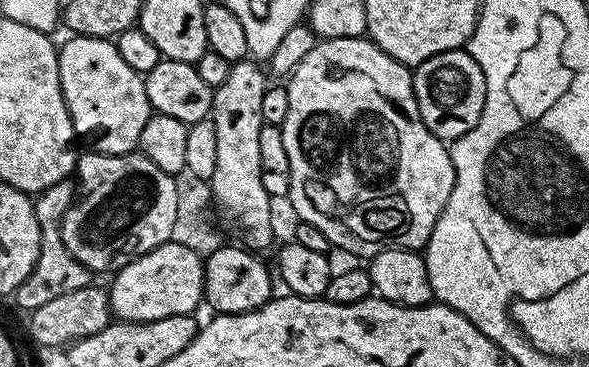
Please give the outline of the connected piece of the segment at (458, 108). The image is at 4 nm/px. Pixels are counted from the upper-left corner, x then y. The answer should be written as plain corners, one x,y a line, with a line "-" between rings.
469,50
445,51
428,61
417,64
412,71
414,96
424,125
437,139
453,141
480,121
480,113
486,100
486,82
480,65
471,57

